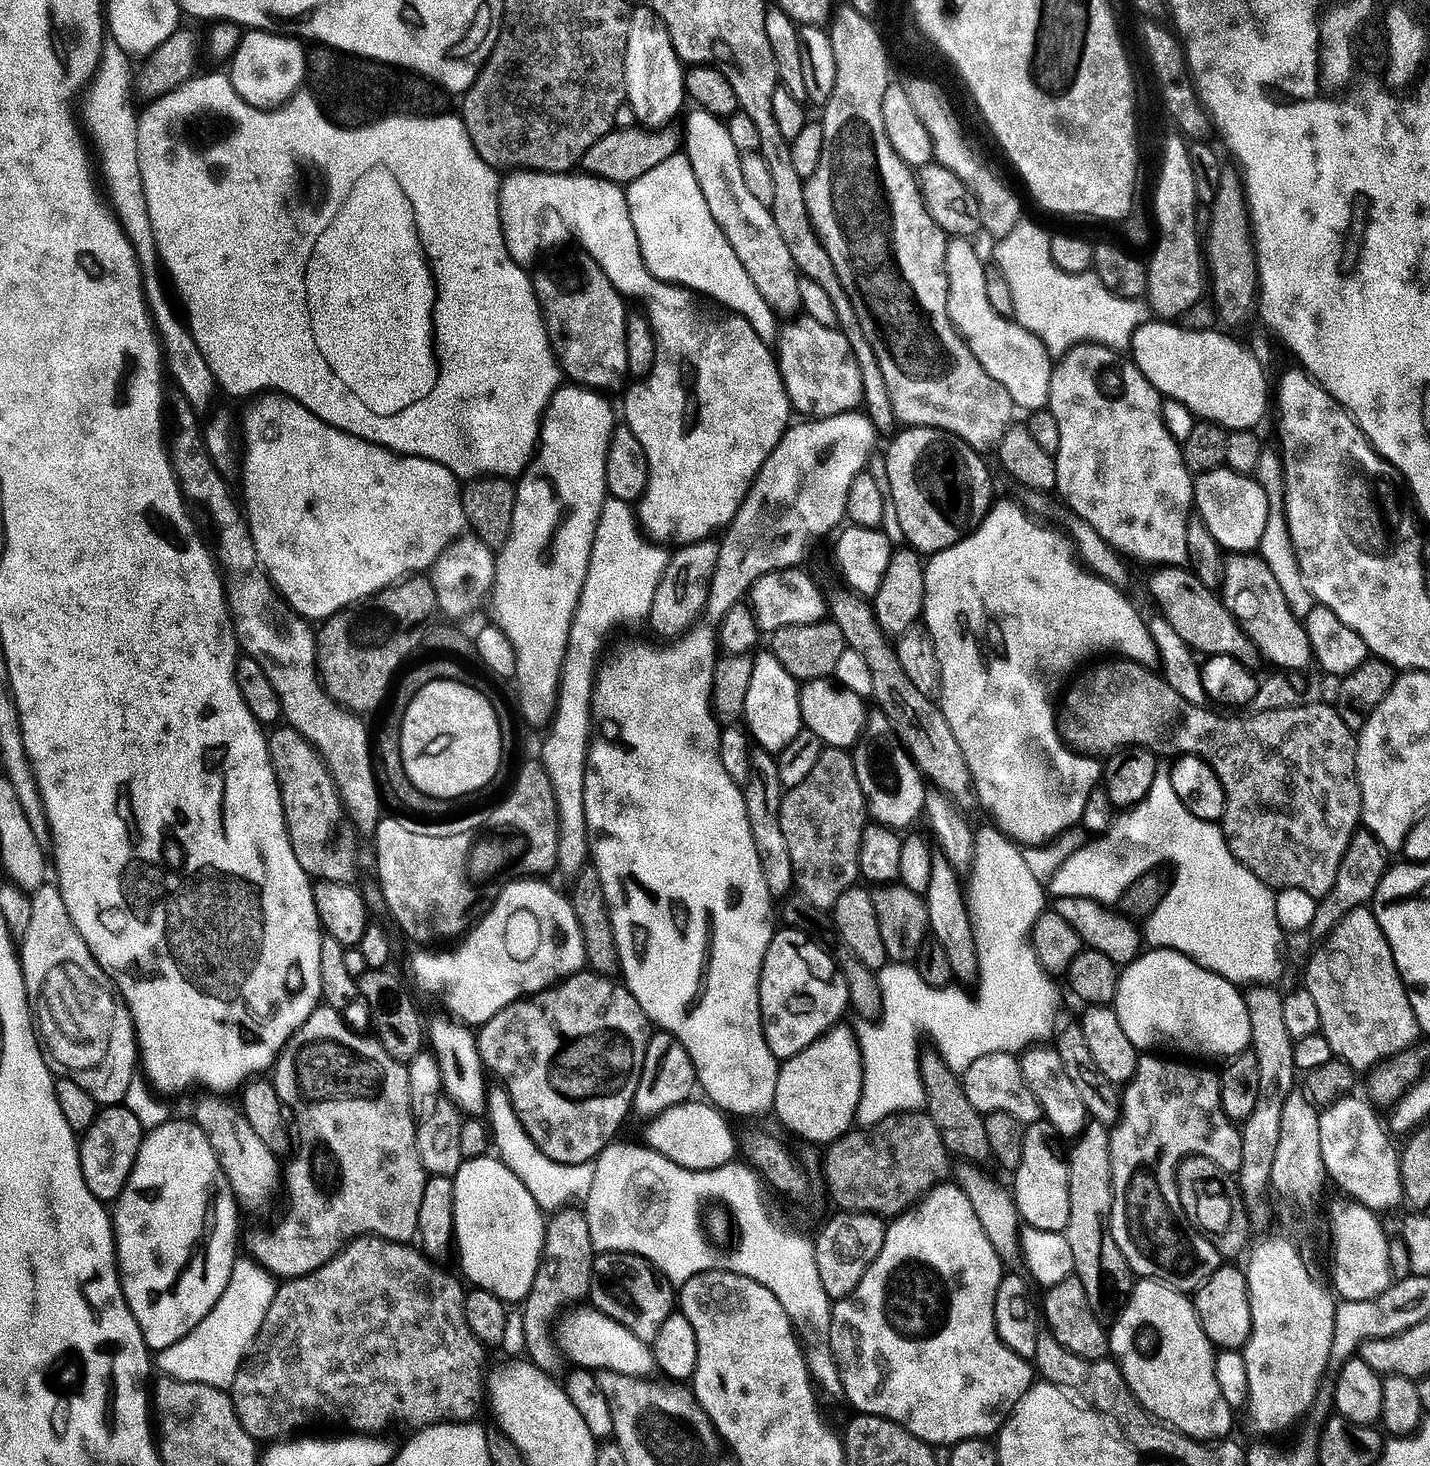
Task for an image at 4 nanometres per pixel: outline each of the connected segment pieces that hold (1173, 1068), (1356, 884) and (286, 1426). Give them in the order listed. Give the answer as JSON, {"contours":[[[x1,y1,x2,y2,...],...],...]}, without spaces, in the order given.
{"contours":[[[1160,1054,1141,1055,1134,1078,1122,1092,1123,1107,1120,1110,1120,1121,1111,1129,1110,1150,1114,1190,1112,1233,1114,1242,1118,1242,1118,1250,1122,1250,1126,1262,1137,1277,1159,1280,1175,1292,1185,1294,1199,1292,1200,1287,1221,1268,1222,1257,1200,1229,1188,1219,1182,1206,1176,1181,1180,1164,1188,1156,1228,1152,1228,1171,1239,1173,1242,1166,1241,1129,1220,1109,1220,1077,1215,1071,1207,1072,1206,1069,1195,1068,1192,1064,1195,1063,1165,1058]],[[1367,830,1357,831,1347,848,1341,869,1338,870,1338,882,1334,882,1334,890,1330,890,1330,894,1326,894,1318,903,1317,914,1314,915,1310,929,1310,936,1313,936,1316,942,1323,942,1334,930,1334,926,1338,926,1338,922,1342,922,1342,918,1350,914,1350,910,1367,908,1371,905,1373,898,1376,897,1378,886,1387,872,1386,860,1388,860,1388,853,1377,838]],[[364,1236,343,1248,329,1264,318,1271,297,1280,283,1281,276,1289,274,1302,270,1302,270,1310,266,1310,266,1322,262,1322,262,1330,242,1362,230,1389,234,1410,246,1434,253,1436,257,1442,284,1442,303,1433,300,1431,311,1424,337,1424,344,1428,340,1430,348,1434,384,1434,391,1424,405,1424,411,1430,421,1430,433,1428,436,1424,467,1424,475,1421,480,1412,480,1404,482,1408,486,1400,486,1348,466,1322,466,1288,457,1280,450,1273,443,1272,419,1247,395,1244,376,1236]]]}

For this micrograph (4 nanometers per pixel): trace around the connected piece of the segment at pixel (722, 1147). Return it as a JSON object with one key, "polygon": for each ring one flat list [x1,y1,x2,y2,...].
{"polygon":[[708,1102,696,1103,679,1104,655,1117,649,1123,652,1125,648,1128,646,1144,686,1170,713,1172,737,1159,738,1132,736,1136,733,1121,719,1108]]}

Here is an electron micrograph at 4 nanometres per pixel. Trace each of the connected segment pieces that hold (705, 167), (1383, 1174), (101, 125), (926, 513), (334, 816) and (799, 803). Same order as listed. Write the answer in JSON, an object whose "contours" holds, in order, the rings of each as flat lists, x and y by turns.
{"contours":[[[690,112,687,113,688,125,682,128,682,148,694,170,694,178,698,178,698,186,702,186,702,194,710,206,710,214,714,214,714,222,718,222,718,226,726,234,734,254,738,254,738,262,746,266,746,274,754,278,758,294,766,298,768,305,781,317,799,313,802,308,800,269,797,268,790,249,786,247,786,241,782,239,771,208,762,206,750,194,749,187,742,178,742,155,730,138,727,123,709,112]],[[1345,1096,1320,1113,1324,1171,1328,1173,1331,1183,1342,1188,1347,1197,1366,1206,1371,1212,1385,1214,1394,1211,1406,1200,1400,1173,1401,1149,1392,1145,1393,1137,1385,1123,1383,1126,1376,1117,1377,1109,1367,1099,1359,1100,1357,1096]],[[111,42,105,43,100,69,96,72,92,83,88,85,82,100,82,105,84,104,82,120,91,143,101,148,100,156,98,152,98,164,102,169,103,179,104,176,108,179,107,195,116,215,120,218,124,232,136,248,136,257,140,260,140,269,144,275,144,295,148,297,148,306,152,309,156,330,164,346,167,371,171,379,172,376,176,379,176,384,180,387,179,395,187,400,190,407,198,414,208,414,213,411,212,399,215,398,216,392,218,393,216,379,210,366,206,366,206,358,202,358,202,350,198,350,198,342,194,342,194,334,187,323,181,317,179,320,175,310,168,305,168,300,164,297,164,284,160,281,162,265,156,251,150,210,146,206,146,190,142,186,142,166,138,162,140,121,138,108,132,105,132,96,134,97,132,64,134,64,133,57,127,56,122,46]],[[905,427,903,431,891,441,893,444,884,456,890,478,889,492,893,495,895,507,898,509,899,523,905,534,907,547,919,552,921,557,931,558,942,550,950,550,950,546,962,542,980,529,994,503,992,476,988,473,987,462,984,461,987,459,981,453,941,428]],[[280,726,276,730,276,733,268,736,268,749,282,794,290,846,294,846,298,863,313,881,356,884,360,876,359,858,350,849,339,848,332,841,336,836,336,823,339,822,340,816,342,820,342,801,326,762,314,745,302,738,302,734,298,734,293,728]],[[825,747,818,766,802,786,785,791,782,834,794,866,795,891,813,906,830,910,861,879,859,852,864,829,869,826,868,803,858,786,851,751]]]}

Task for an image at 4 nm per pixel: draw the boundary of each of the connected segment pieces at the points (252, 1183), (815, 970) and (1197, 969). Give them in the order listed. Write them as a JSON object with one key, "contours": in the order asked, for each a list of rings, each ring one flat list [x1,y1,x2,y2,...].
{"contours":[[[204,1094,204,1097,196,1104,194,1122,204,1131,206,1138,210,1138,210,1146,214,1146,214,1154,230,1182,232,1193,236,1196,237,1205,241,1209,264,1208,271,1202,272,1195,279,1188,281,1191,282,1164,276,1161,279,1160,277,1153,272,1152,270,1146,266,1146,266,1142,262,1142,262,1138,258,1138,258,1134,254,1134,254,1126,250,1126,250,1122,244,1117,243,1111,237,1105,235,1108,228,1100,231,1099,221,1098,216,1094]],[[785,927,777,931,770,942,770,950,766,950,766,962,762,966,760,979,760,1013,764,1019,766,1042,777,1060,783,1062,802,1054,806,1046,814,1046,818,1038,822,1038,841,1023,844,1011,848,1012,850,1005,846,978,840,973,836,957,827,952,820,944,815,944,807,931,799,927]],[[1169,948,1145,951,1121,971,1114,1007,1126,1038,1138,1050,1163,1050,1184,1058,1201,1056,1204,1060,1228,1062,1249,1051,1252,1042,1245,993]]]}

